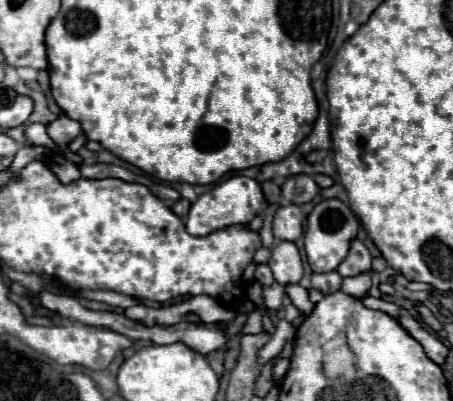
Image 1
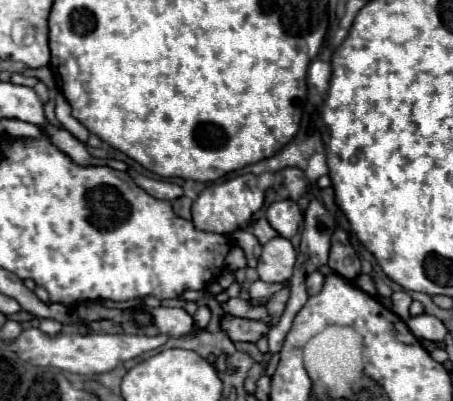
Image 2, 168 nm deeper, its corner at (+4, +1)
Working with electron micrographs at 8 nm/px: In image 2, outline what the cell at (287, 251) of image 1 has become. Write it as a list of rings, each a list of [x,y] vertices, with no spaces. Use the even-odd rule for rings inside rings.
[[[277,236],[263,246],[257,272],[263,282],[275,284],[275,282],[291,280],[293,266],[295,266],[295,248],[287,238]]]

